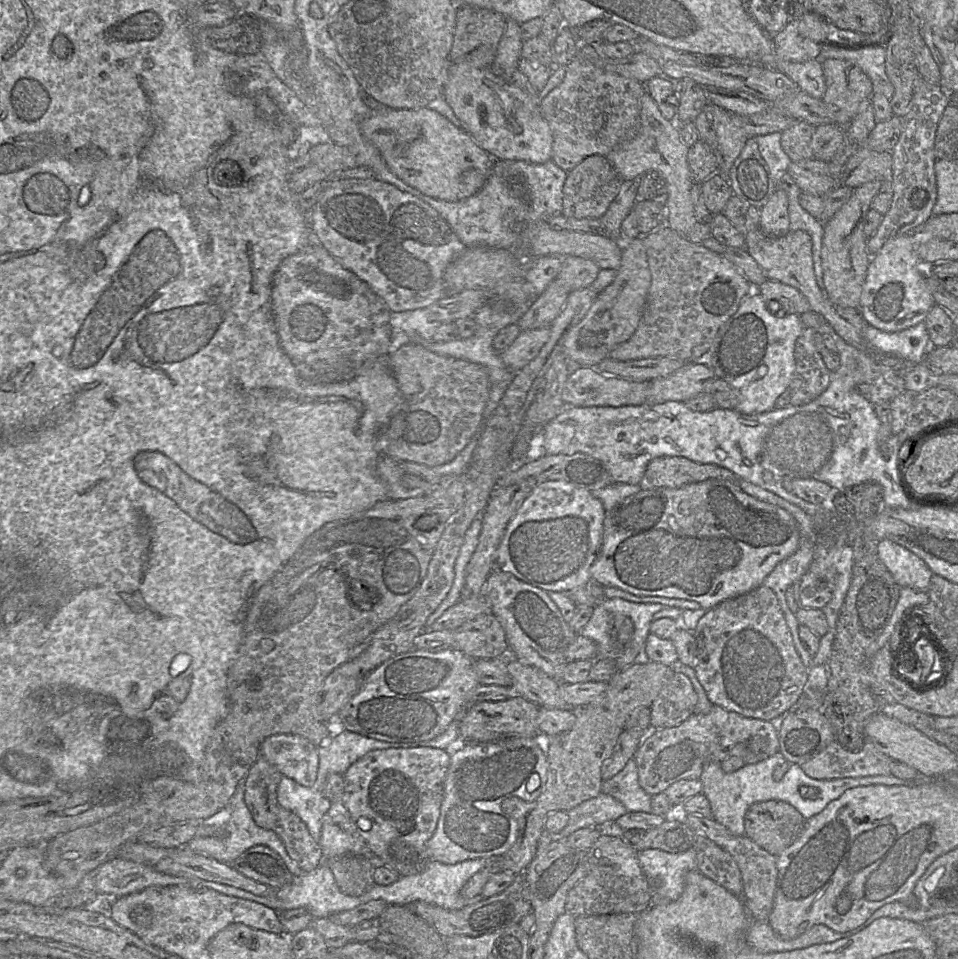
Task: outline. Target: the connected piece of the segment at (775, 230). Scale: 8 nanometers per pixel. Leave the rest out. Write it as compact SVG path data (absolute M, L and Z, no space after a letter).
M776 189L760 209L759 228L767 235L779 237L790 231L788 197L784 190Z

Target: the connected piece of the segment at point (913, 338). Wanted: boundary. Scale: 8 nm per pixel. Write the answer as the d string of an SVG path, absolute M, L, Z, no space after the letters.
M924 321L897 332L882 331L868 324L864 339L878 353L896 355L912 363L922 363L930 349L930 337Z

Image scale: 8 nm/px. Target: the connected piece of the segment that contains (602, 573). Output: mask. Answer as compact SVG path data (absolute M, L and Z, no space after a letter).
M710 478L701 482L683 485L678 488L660 487L649 490L640 490L606 511L603 522L602 545L596 559L590 566L589 572L592 581L603 587L615 587L635 596L658 596L679 598L697 602L701 608L709 610L718 604L744 595L763 585L764 579L783 560L794 554L799 548L800 532L795 518L786 510L758 500L743 492L737 482Z

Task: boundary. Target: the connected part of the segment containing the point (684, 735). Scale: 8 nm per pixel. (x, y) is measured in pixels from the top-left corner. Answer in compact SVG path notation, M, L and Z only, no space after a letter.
M713 705L707 714L692 713L677 726L653 728L637 747L633 759L638 769L640 786L651 796L665 791L682 779L699 779L703 766L709 761L740 757L745 764L762 761L779 751L777 724L745 717Z

